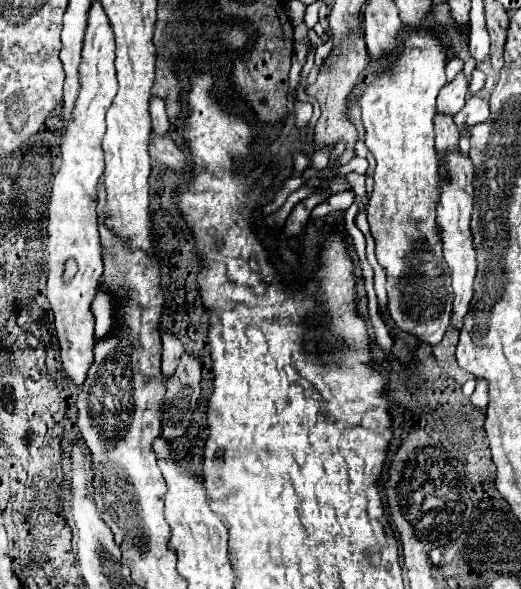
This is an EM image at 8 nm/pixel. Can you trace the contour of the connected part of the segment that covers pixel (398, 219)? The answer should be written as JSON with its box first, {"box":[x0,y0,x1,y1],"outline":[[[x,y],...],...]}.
{"box":[360,25,454,345],"outline":[[[424,25],[420,29],[414,29],[414,31],[408,31],[404,33],[404,47],[394,63],[394,67],[390,69],[390,77],[378,77],[376,81],[372,81],[366,89],[366,93],[362,95],[360,99],[360,105],[364,103],[362,107],[362,123],[364,123],[364,129],[366,129],[366,147],[368,151],[374,155],[376,159],[376,169],[374,169],[374,193],[372,193],[372,199],[368,203],[368,225],[370,225],[370,233],[376,241],[376,257],[378,257],[378,263],[384,267],[386,271],[386,291],[388,291],[388,313],[392,317],[392,321],[396,323],[396,327],[400,331],[406,331],[414,337],[418,337],[422,343],[428,343],[428,345],[436,345],[442,341],[448,325],[450,325],[450,313],[452,313],[452,301],[454,301],[454,289],[452,289],[452,275],[450,275],[450,267],[446,265],[444,257],[442,257],[442,241],[438,237],[438,223],[436,223],[436,207],[438,207],[438,187],[440,187],[440,181],[438,181],[438,157],[434,155],[434,125],[432,125],[432,119],[436,115],[436,95],[438,91],[446,85],[446,75],[444,75],[444,65],[446,65],[446,51],[444,47],[440,45],[440,41],[436,37],[432,37],[428,31],[424,31]]]}

